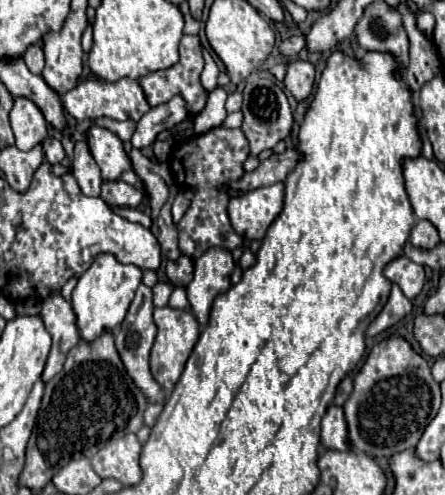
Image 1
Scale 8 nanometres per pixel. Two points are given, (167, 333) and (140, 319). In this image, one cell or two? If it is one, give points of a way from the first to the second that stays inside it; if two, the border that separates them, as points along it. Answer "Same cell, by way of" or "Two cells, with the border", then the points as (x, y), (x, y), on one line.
Two cells, with the border (155, 307), (153, 320), (157, 327), (157, 333), (149, 356), (150, 371), (154, 379), (164, 388), (168, 395)

